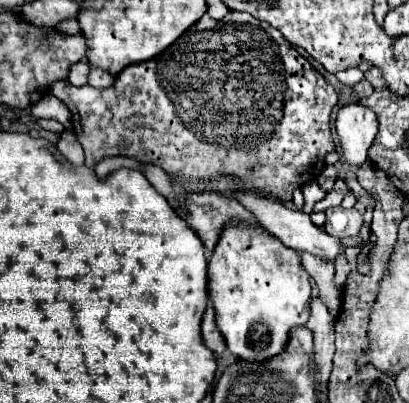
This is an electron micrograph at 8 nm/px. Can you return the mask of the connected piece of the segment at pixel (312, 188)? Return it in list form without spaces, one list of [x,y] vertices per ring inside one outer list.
[[[309,181],[309,183],[303,187],[303,195],[305,195],[305,207],[303,207],[303,211],[305,211],[305,213],[311,213],[313,207],[315,207],[315,203],[325,197],[325,191],[317,185],[317,181]]]

